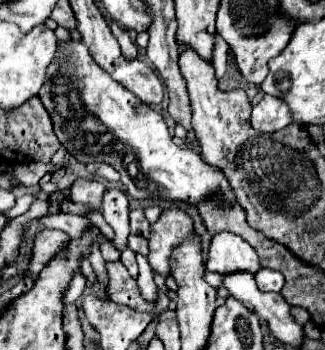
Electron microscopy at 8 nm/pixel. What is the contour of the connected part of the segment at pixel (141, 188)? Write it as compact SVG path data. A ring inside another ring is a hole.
M59 42L57 60L47 70L39 98L53 120L55 134L63 148L83 164L111 164L121 174L121 182L131 198L153 202L173 200L195 208L203 202L215 202L221 208L239 204L223 170L205 164L195 150L177 146L163 116L139 104L133 92L111 80L111 76L93 62L81 42Z

